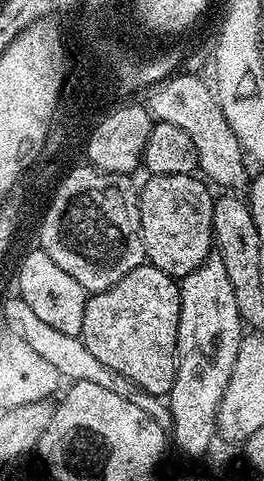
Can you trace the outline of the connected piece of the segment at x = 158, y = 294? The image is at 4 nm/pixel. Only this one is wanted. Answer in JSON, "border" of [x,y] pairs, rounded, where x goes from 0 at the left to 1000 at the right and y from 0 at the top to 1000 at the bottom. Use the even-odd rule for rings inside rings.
{"border":[[[530,545],[424,599],[333,613],[307,705],[356,744],[511,796],[515,809],[617,827],[663,790],[674,667],[678,590],[595,553]]]}

